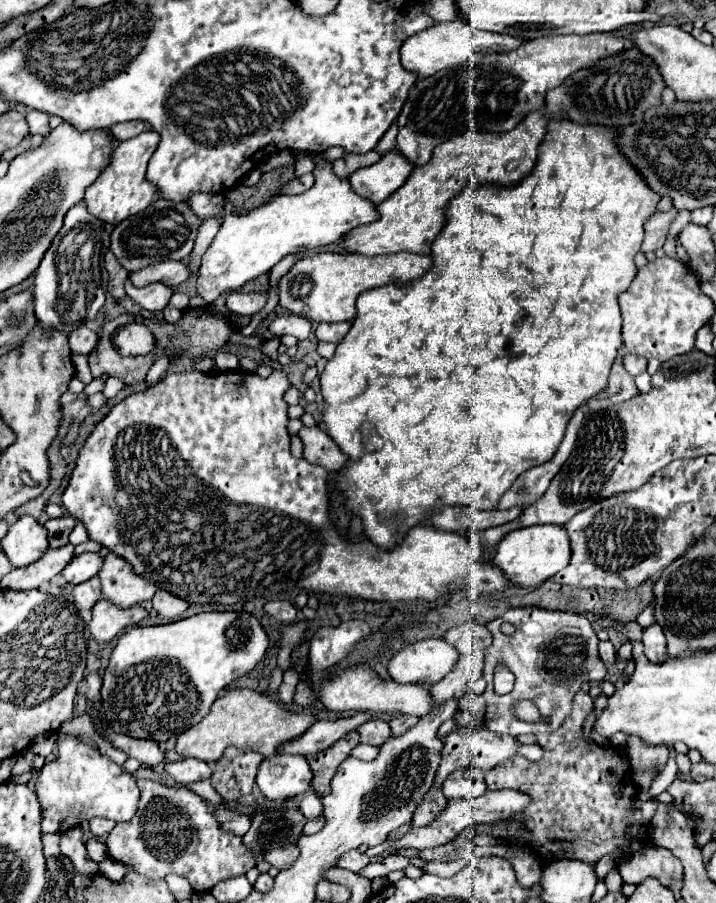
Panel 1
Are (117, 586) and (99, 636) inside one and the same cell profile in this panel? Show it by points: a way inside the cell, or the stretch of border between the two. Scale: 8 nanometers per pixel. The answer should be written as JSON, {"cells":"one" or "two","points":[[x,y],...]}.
{"cells":"two","points":[[102,599],[112,601],[112,604],[115,604],[117,607],[123,609],[132,608],[132,606],[137,605],[144,605]]}

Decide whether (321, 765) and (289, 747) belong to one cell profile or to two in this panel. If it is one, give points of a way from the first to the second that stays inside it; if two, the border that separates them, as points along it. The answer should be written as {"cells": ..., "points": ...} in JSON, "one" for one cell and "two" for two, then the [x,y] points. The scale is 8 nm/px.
{"cells":"two","points":[[308,760],[330,748],[332,744],[335,744],[348,732],[357,730]]}

